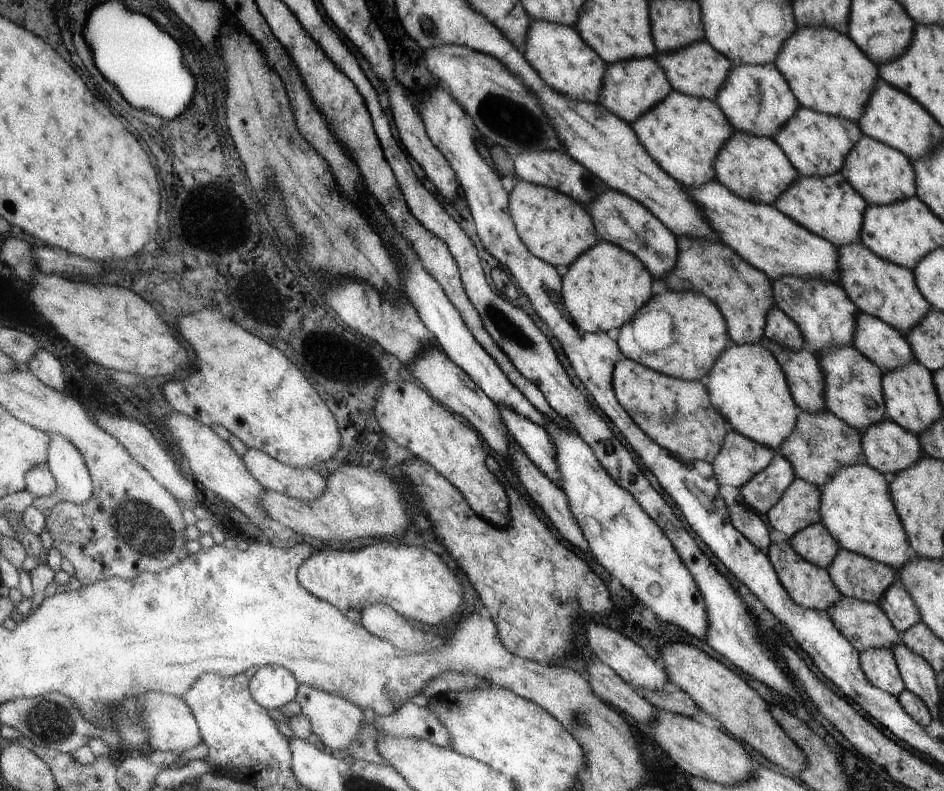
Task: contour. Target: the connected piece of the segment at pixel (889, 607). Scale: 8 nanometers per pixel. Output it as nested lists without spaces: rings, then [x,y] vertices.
[[[897,580],[891,587],[888,587],[886,594],[879,600],[878,604],[891,619],[895,629],[899,633],[907,631],[914,627],[921,620],[921,614],[918,605],[911,597],[901,580]]]

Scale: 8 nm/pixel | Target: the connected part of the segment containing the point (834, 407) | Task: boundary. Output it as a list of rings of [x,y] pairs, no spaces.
[[[854,345],[830,347],[816,353],[826,374],[826,408],[840,420],[864,433],[867,428],[887,418],[886,397],[883,395],[884,370],[868,360]]]

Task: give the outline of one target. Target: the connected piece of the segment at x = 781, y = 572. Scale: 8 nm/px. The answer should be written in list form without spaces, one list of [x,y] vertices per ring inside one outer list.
[[[772,541],[766,553],[774,564],[783,587],[787,589],[787,593],[799,605],[803,605],[804,608],[820,609],[822,611],[834,606],[842,599],[843,593],[839,591],[839,588],[836,588],[835,581],[831,579],[828,569],[804,560],[804,557],[792,548],[789,541],[780,543]]]

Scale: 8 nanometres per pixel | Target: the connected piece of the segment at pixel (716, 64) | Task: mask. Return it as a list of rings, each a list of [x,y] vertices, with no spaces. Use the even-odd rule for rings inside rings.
[[[706,40],[692,43],[690,46],[669,53],[656,52],[655,56],[664,72],[667,73],[672,89],[712,101],[716,100],[719,88],[726,82],[734,65],[727,56],[724,56]]]

